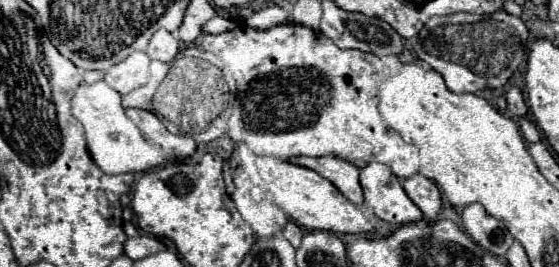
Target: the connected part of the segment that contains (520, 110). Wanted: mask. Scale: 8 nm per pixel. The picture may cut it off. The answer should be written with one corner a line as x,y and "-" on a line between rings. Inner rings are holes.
511,85
511,89
505,95
508,109
514,116
525,117
529,112
529,105
521,93
519,87

